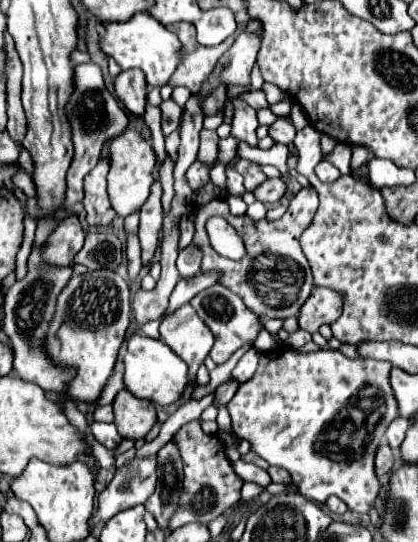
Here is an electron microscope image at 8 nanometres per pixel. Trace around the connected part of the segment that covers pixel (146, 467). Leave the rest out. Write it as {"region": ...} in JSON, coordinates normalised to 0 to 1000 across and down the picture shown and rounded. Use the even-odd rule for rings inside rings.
{"region":[[[373,839],[321,843],[297,862],[278,865],[273,884],[234,917],[234,946],[220,954],[220,969],[234,961],[258,961],[268,950],[344,928],[378,884],[378,847]]]}

